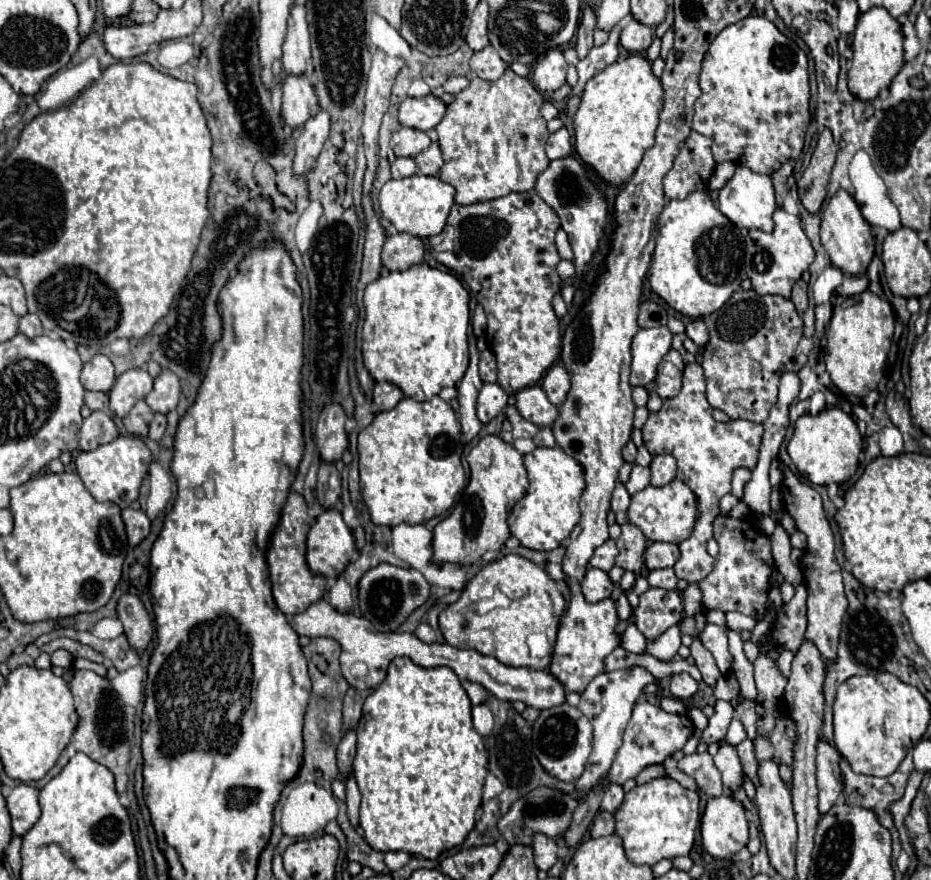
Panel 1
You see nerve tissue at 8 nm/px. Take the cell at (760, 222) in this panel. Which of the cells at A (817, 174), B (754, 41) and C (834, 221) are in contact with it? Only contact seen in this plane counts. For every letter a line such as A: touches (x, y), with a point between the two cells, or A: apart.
A: apart
B: touches (753, 170)
C: apart

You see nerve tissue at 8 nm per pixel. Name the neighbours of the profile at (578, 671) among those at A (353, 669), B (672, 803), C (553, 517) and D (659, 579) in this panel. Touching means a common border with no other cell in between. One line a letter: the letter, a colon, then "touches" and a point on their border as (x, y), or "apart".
A: touches (557, 679)
B: apart
C: apart
D: apart

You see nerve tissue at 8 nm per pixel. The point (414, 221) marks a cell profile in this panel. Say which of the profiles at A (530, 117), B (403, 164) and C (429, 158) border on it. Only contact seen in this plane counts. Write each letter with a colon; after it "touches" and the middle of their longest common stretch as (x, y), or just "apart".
A: touches (448, 184)
B: touches (404, 177)
C: touches (426, 174)

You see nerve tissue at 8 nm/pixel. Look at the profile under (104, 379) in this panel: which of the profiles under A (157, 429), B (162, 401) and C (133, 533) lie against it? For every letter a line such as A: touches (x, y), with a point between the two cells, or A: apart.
A: apart
B: apart
C: apart

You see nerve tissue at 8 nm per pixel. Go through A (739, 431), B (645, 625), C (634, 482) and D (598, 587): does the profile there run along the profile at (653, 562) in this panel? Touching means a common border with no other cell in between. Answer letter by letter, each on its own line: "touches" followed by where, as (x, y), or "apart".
A: touches (679, 556)
B: apart
C: apart
D: apart

